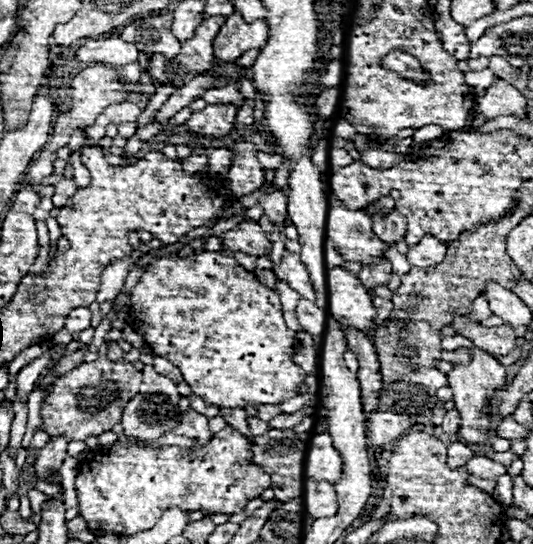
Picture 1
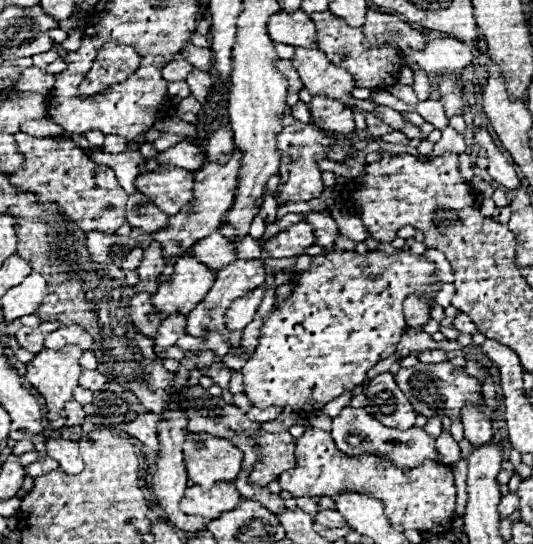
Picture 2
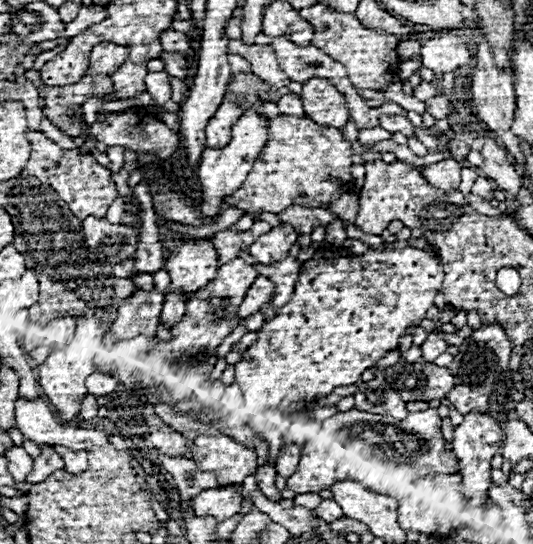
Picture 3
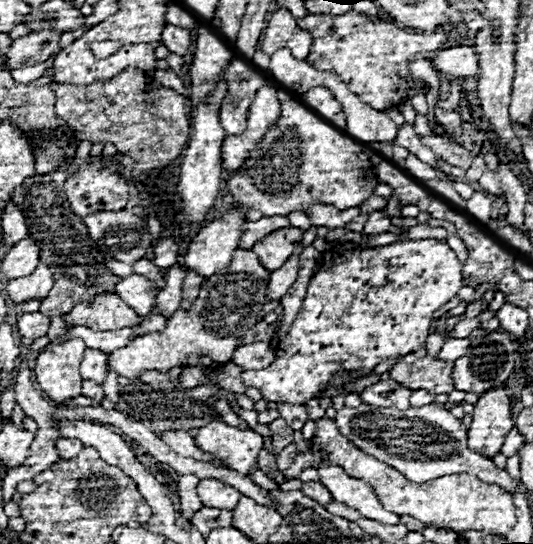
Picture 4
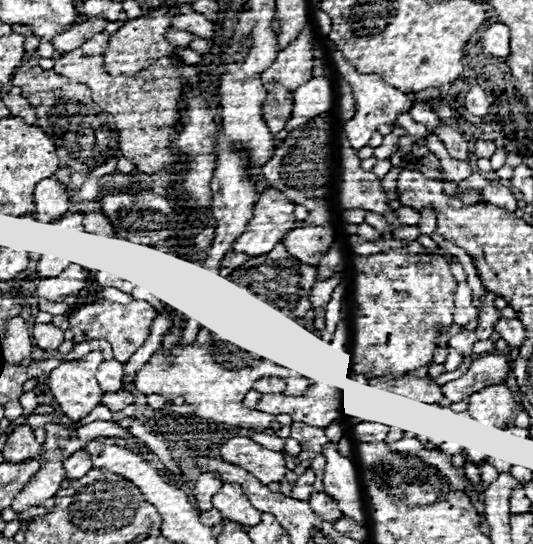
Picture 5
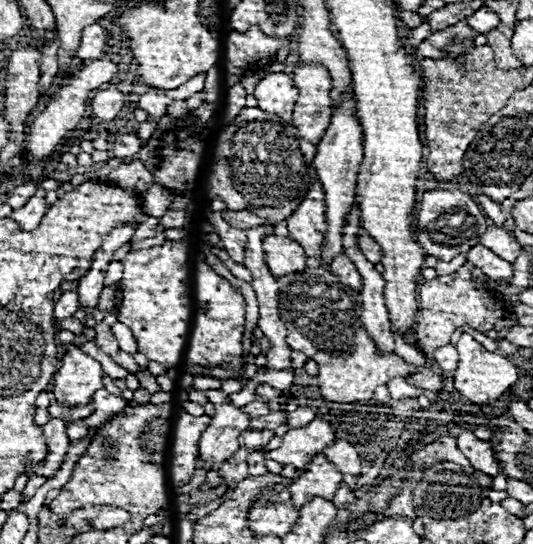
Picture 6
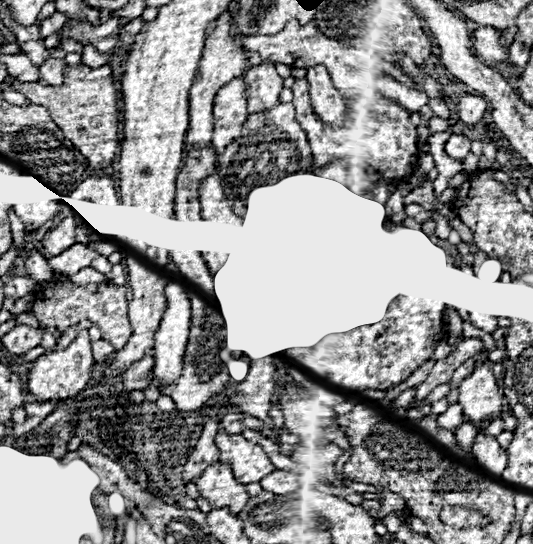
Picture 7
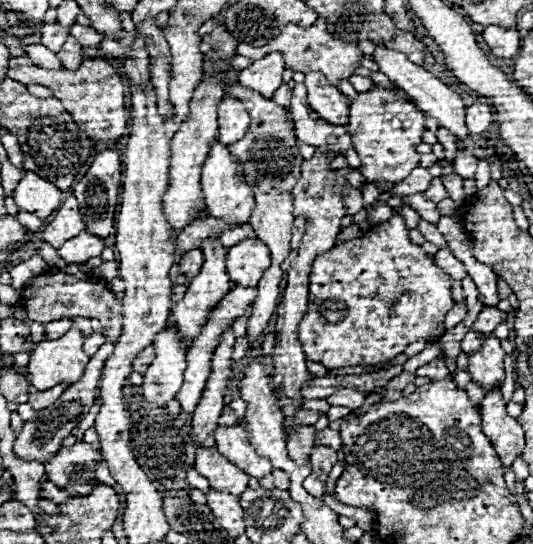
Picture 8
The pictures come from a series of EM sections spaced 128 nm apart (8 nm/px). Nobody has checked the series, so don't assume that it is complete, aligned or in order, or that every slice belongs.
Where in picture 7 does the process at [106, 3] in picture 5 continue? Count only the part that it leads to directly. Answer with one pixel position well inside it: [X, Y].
[106, 36]

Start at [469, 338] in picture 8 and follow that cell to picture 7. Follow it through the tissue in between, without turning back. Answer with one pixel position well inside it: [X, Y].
[460, 374]

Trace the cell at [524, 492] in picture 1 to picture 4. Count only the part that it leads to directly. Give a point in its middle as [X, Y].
[12, 445]

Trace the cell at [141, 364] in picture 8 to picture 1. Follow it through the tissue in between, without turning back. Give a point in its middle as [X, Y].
[451, 422]

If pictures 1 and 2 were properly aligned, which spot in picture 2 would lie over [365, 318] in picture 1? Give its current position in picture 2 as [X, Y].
[155, 318]

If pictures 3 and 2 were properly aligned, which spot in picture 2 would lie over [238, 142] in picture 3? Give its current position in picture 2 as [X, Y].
[245, 145]

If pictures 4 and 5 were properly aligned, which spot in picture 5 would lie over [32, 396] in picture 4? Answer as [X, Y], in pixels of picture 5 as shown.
[43, 411]

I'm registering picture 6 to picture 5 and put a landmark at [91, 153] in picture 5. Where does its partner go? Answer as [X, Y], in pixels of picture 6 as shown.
[496, 172]

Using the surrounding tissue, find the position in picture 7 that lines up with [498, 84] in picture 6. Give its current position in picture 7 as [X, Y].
[47, 97]

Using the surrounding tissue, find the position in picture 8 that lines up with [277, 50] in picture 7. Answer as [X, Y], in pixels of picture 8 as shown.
[277, 58]

